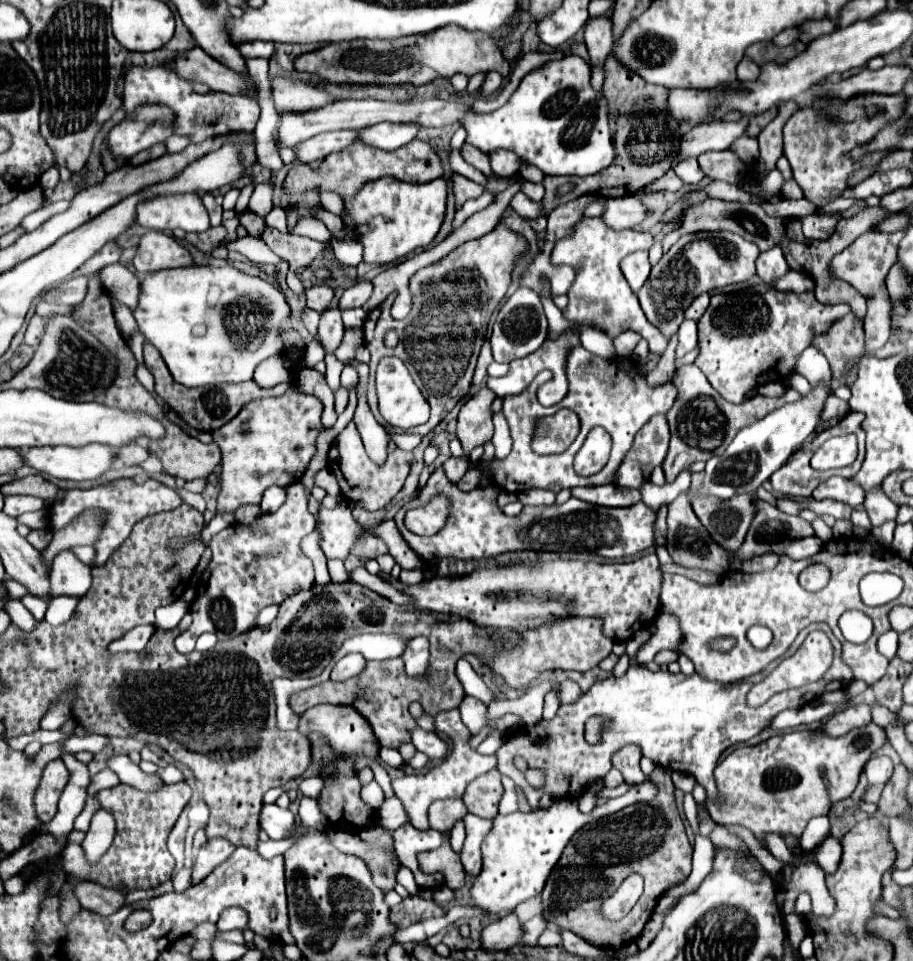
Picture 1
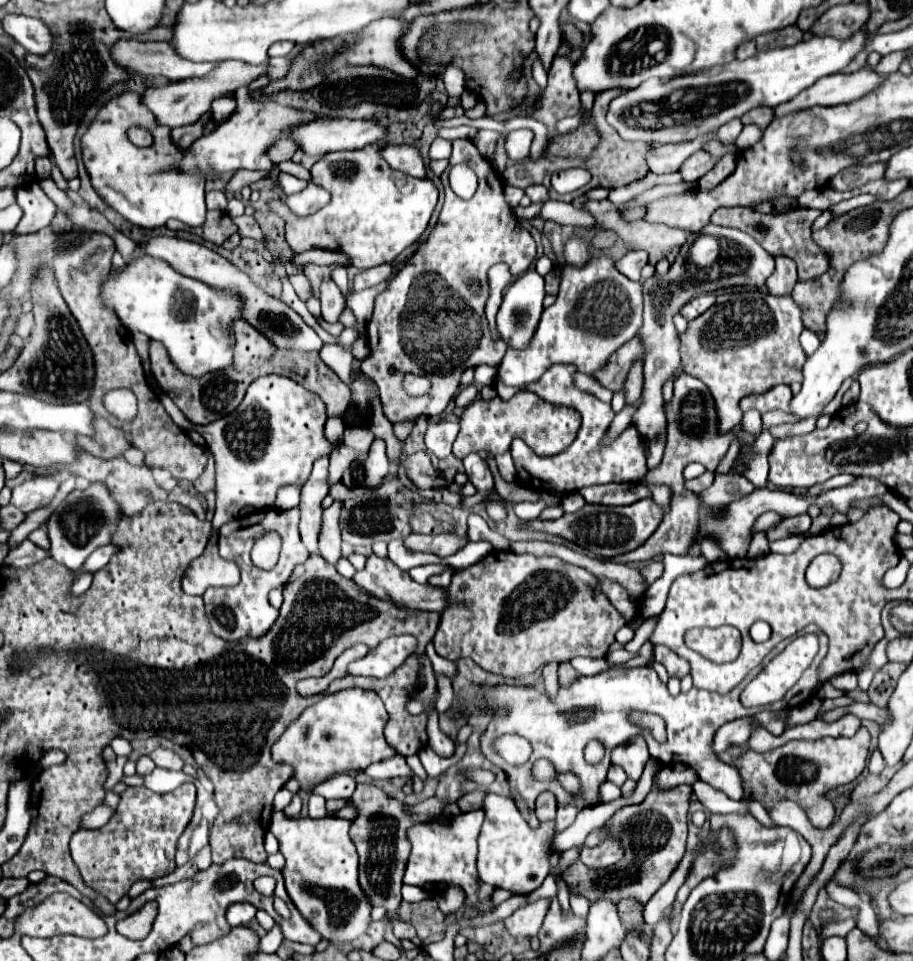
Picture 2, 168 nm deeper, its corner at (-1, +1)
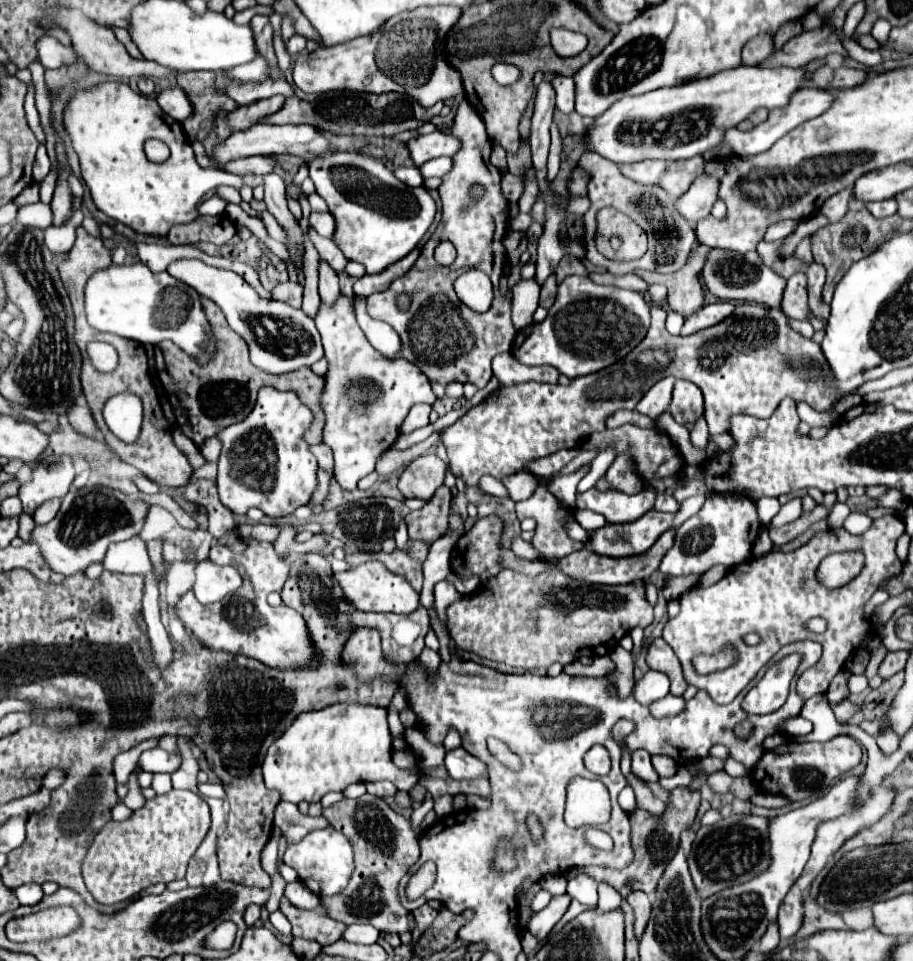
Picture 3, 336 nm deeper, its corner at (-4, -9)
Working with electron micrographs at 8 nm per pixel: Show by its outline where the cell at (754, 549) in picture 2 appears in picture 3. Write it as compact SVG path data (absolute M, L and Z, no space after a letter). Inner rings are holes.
M794 498L794 500L788 500L782 510L772 518L772 522L768 524L768 528L778 528L778 526L784 526L788 522L794 522L802 512L802 500L800 498Z

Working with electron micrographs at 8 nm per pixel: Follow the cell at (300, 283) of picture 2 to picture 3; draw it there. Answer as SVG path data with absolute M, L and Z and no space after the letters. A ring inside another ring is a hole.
M284 282L278 284L272 292L272 296L280 302L290 304L292 308L300 308L302 306L302 286L298 282Z

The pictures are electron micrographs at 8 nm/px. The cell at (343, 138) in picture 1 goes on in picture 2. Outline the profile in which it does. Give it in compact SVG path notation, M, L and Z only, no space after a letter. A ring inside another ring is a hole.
M275 140L269 146L269 158L273 164L279 164L283 160L289 160L295 154L295 150L297 150L297 146L291 140Z

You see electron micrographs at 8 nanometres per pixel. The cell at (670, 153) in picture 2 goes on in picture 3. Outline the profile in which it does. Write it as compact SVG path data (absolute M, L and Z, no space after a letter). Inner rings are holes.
M644 160L644 162L620 166L624 176L628 176L630 180L640 182L640 184L658 184L662 174L666 172L666 168L668 168L666 160Z

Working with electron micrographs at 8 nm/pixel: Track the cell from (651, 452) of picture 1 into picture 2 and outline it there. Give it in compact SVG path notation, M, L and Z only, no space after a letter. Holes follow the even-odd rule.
M709 224L689 244L687 256L685 256L685 246L681 248L665 280L653 276L643 282L645 310L643 310L643 326L639 330L639 336L645 342L643 394L641 394L641 404L633 414L633 424L643 438L655 438L665 430L663 384L673 376L673 372L679 366L679 338L673 326L673 316L695 294L713 292L717 288L727 288L727 286L749 286L749 284L763 286L765 280L773 274L773 268L775 268L775 258L769 252L765 252L749 234Z

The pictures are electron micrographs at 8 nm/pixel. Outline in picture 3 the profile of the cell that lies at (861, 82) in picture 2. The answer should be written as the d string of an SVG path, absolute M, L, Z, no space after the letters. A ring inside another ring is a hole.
M804 86L804 90L800 90L800 94L796 94L796 98L792 98L792 102L788 104L788 108L784 108L784 110L770 110L770 116L768 116L766 122L762 122L762 126L756 126L750 132L740 132L738 128L728 130L728 134L724 136L724 144L732 146L732 150L736 154L740 154L740 156L760 154L760 152L768 150L776 140L780 140L786 132L794 130L796 126L800 126L806 120L812 120L812 118L824 114L834 102L836 102L836 92L818 90L814 86Z

